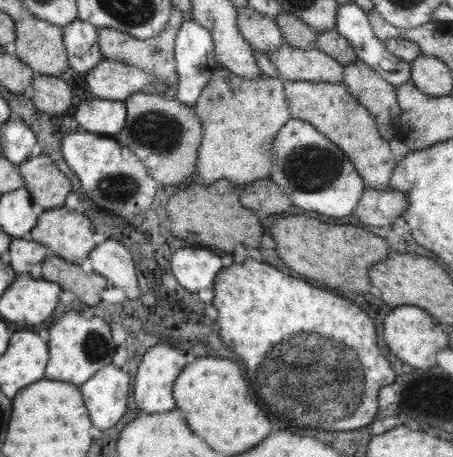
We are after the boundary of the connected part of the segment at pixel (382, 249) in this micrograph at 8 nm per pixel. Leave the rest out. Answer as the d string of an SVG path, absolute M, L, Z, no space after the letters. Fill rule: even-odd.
M287 216L277 218L271 224L271 238L275 240L277 256L291 268L293 272L313 278L315 282L325 284L327 288L343 288L343 290L359 290L369 284L367 280L367 266L379 262L387 254L387 244L381 237L373 236L371 231L355 226L339 226L339 224L325 224L305 216ZM353 286L353 288L351 288Z

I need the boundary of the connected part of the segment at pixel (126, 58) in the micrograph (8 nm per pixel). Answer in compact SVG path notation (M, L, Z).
M173 8L169 19L167 19L167 23L165 23L165 27L152 39L147 40L133 38L131 35L117 32L112 28L98 28L97 44L102 58L116 60L143 69L143 71L149 73L152 78L156 78L157 82L163 81L167 88L173 86L173 84L179 80L174 60L174 38L177 34L178 26L181 26L181 22L183 22L186 17L186 14Z

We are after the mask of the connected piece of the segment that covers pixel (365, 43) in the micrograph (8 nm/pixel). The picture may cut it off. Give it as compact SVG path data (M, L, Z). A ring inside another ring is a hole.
M353 2L338 4L336 14L333 29L348 40L351 47L353 47L356 59L363 61L372 71L394 87L410 80L410 63L399 60L399 58L393 57L390 52L387 52L387 48L383 46L382 41L375 38L369 20L367 20L367 14L361 7Z

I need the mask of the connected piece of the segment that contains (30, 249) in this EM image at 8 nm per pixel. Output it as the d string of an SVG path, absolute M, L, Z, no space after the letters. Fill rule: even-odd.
M12 238L7 248L8 266L14 273L29 273L33 264L41 262L49 256L49 250L42 244L21 238Z

